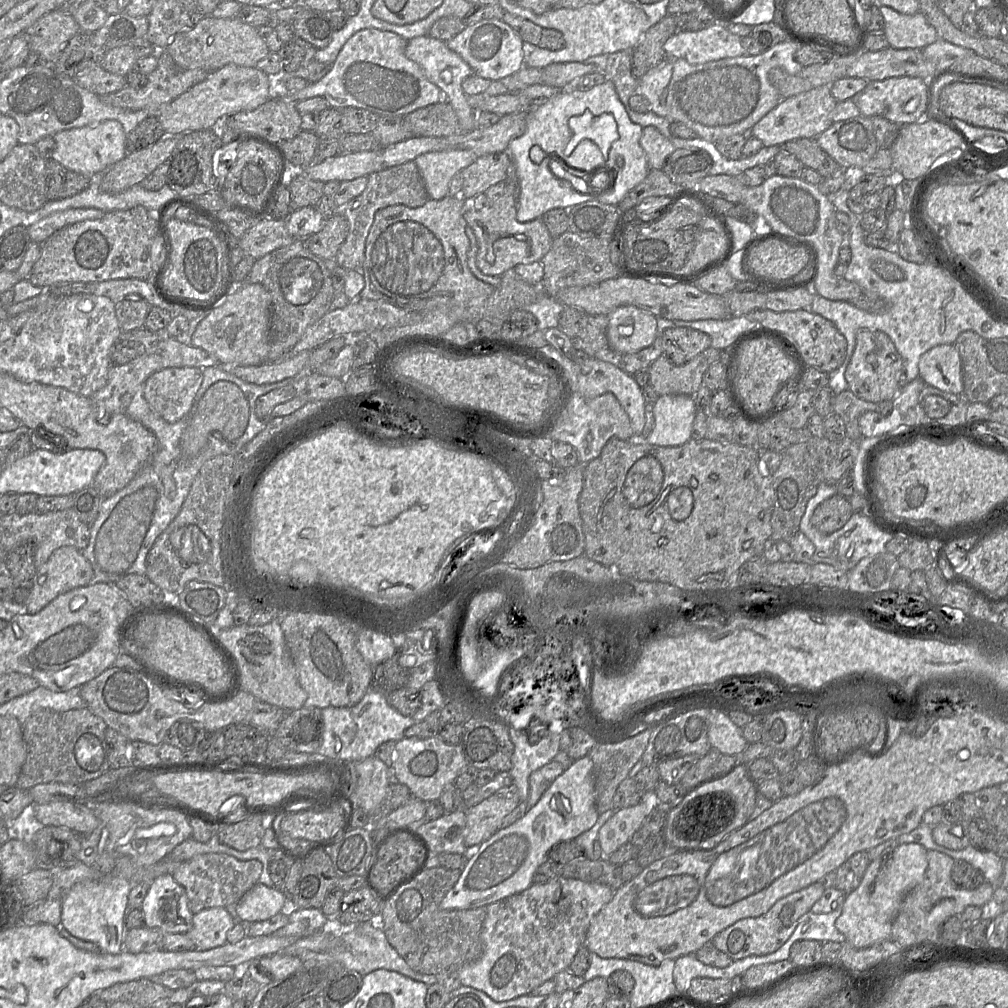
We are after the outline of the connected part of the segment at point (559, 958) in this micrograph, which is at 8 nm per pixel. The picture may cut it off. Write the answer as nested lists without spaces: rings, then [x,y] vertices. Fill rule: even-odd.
[[[558,876],[543,884],[532,884],[528,889],[487,906],[482,928],[483,953],[473,963],[458,971],[463,986],[483,991],[496,1002],[509,1001],[531,993],[533,989],[559,972],[567,970],[585,938],[593,918],[613,898],[616,890],[596,883]]]

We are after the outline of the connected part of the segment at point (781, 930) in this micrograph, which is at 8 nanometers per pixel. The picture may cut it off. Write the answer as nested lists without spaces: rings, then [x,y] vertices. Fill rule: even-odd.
[[[815,882],[806,888],[778,900],[771,909],[759,917],[741,919],[719,932],[713,939],[714,946],[733,961],[749,956],[764,956],[781,948],[793,934],[801,917],[811,911],[812,906],[824,893],[824,886]]]

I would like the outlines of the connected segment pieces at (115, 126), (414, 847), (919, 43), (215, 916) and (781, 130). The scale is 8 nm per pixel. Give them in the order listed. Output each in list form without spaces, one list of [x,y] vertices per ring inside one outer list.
[[[105,120],[96,125],[63,130],[53,136],[55,147],[52,158],[66,169],[94,179],[100,177],[128,153],[126,136],[121,123],[117,120]]]
[[[396,834],[380,848],[370,880],[382,894],[387,895],[402,878],[421,864],[423,856],[423,847],[412,836]]]
[[[880,6],[879,10],[884,19],[883,33],[892,48],[923,49],[939,39],[935,28],[920,11],[906,15],[887,6]]]
[[[225,907],[206,908],[193,916],[192,928],[187,936],[195,945],[195,950],[208,950],[224,945],[227,933],[234,927],[235,922]]]
[[[819,86],[809,91],[782,99],[772,110],[752,127],[752,136],[762,141],[763,146],[781,146],[786,142],[801,138],[816,139],[832,125],[830,113],[838,101],[831,94],[830,86]]]

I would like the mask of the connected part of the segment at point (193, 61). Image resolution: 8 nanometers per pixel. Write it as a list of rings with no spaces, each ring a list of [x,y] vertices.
[[[211,15],[204,16],[194,27],[178,32],[164,50],[180,67],[208,72],[226,65],[255,67],[270,53],[257,28],[242,22],[237,17],[215,18]]]

